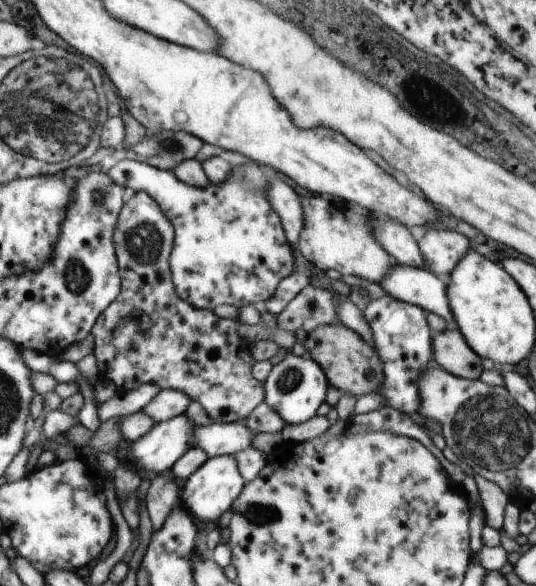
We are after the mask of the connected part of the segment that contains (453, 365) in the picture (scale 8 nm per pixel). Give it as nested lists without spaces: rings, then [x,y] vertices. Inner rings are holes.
[[[449,326],[434,337],[434,359],[438,361],[438,367],[456,377],[480,380],[484,370],[481,357],[470,349],[455,326]]]

